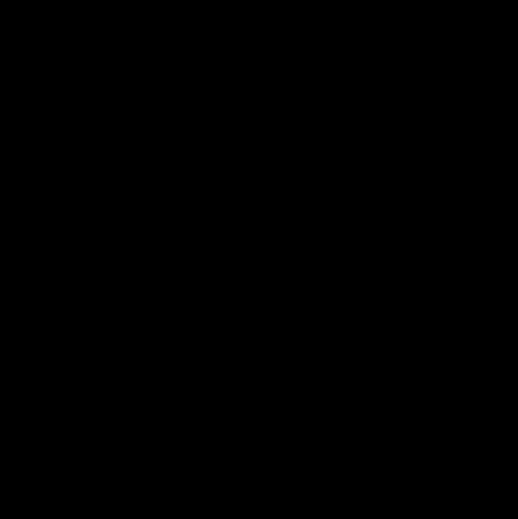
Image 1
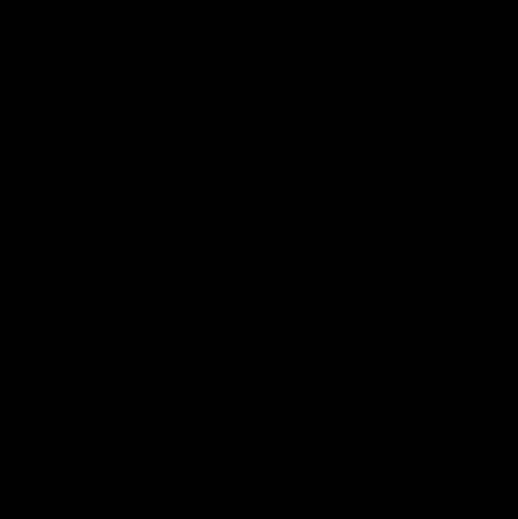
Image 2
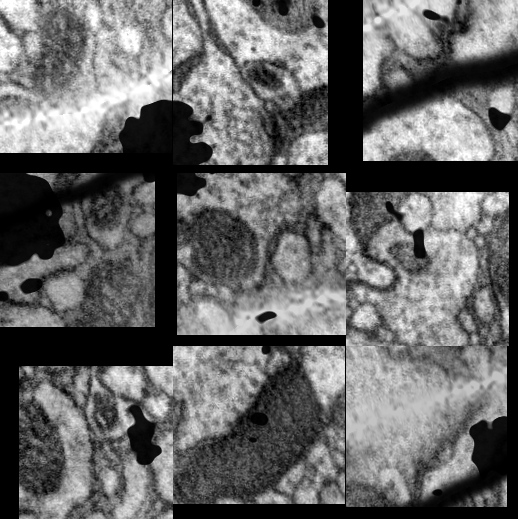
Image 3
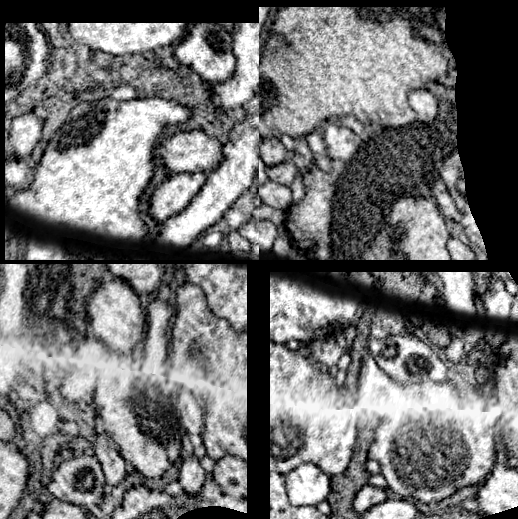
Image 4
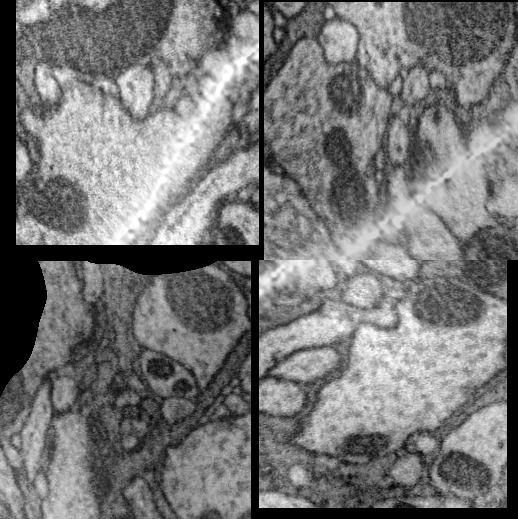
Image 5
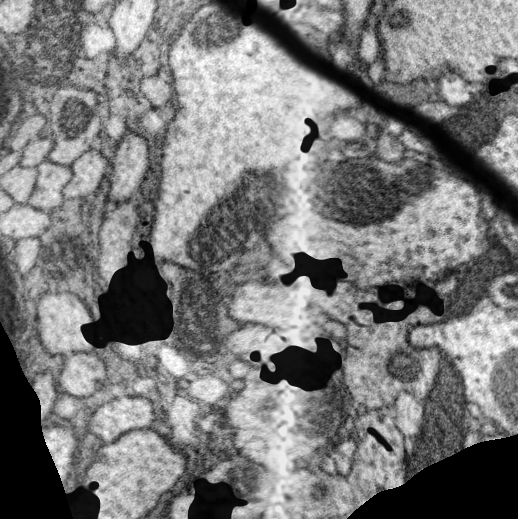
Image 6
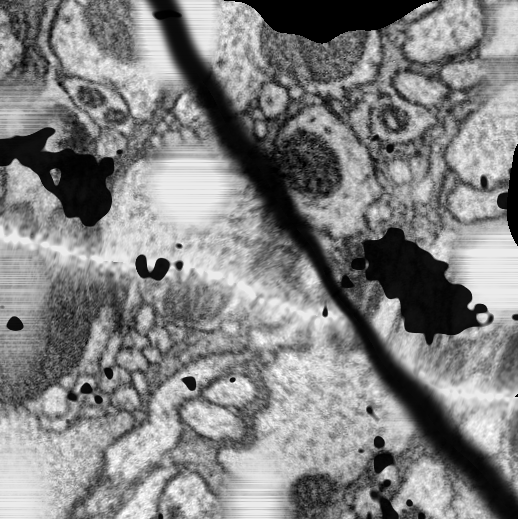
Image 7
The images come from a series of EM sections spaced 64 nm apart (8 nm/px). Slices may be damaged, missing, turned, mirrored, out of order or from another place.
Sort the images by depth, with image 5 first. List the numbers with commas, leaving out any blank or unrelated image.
5, 4, 7, 3, 6

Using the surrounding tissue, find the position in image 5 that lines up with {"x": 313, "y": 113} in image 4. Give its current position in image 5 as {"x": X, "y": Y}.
{"x": 146, "y": 127}

